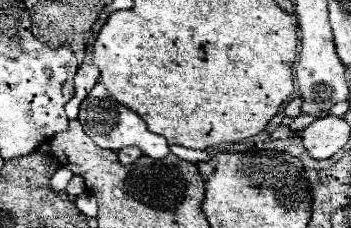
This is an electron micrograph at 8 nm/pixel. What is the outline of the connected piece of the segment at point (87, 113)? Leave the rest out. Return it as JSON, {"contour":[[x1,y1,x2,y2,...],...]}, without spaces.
{"contour":[[96,84,92,88,92,92,84,98,84,102,80,104,80,112,78,112,78,122,84,126,84,132,100,146,100,148,110,148,110,150,120,150,126,146,138,146,146,156,150,158,164,158,170,148,166,138,156,136,154,132,150,132,146,128,146,122,128,106,116,102,108,90,104,88,104,84]]}

